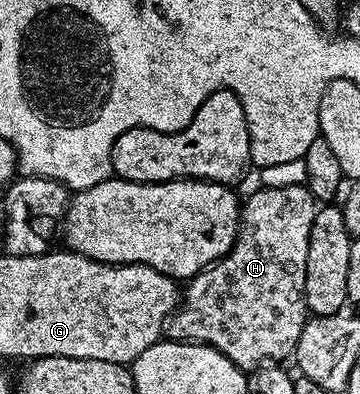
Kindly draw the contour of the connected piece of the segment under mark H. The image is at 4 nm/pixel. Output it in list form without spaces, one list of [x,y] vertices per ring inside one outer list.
[[[306,185],[261,186],[249,199],[244,199],[237,239],[219,261],[204,266],[196,276],[184,283],[183,297],[167,323],[168,337],[174,342],[202,342],[223,352],[227,360],[246,372],[266,364],[284,363],[284,358],[296,351],[307,321],[307,244],[318,209],[319,203]]]

